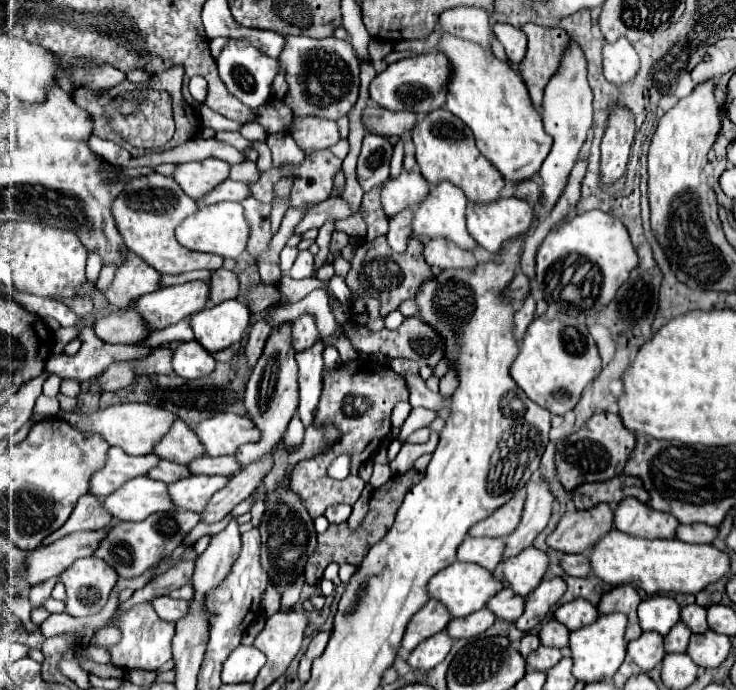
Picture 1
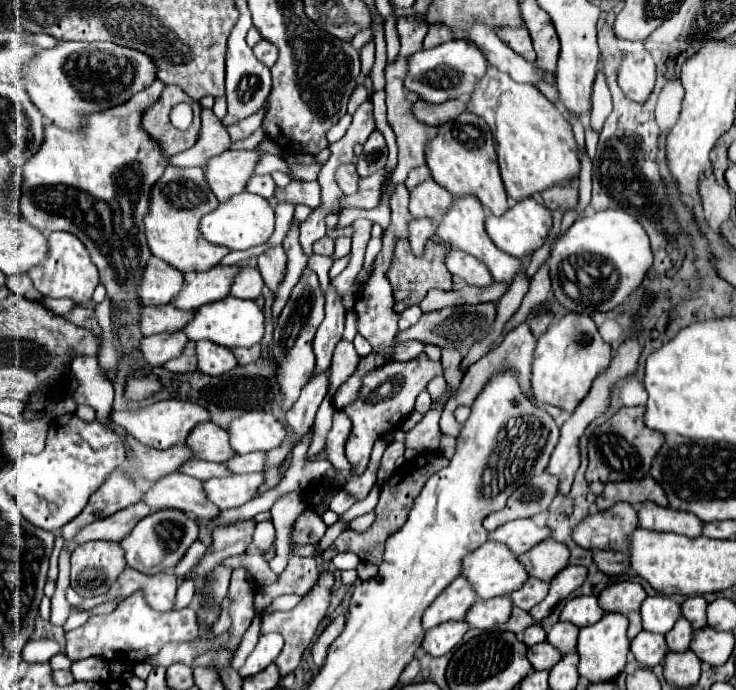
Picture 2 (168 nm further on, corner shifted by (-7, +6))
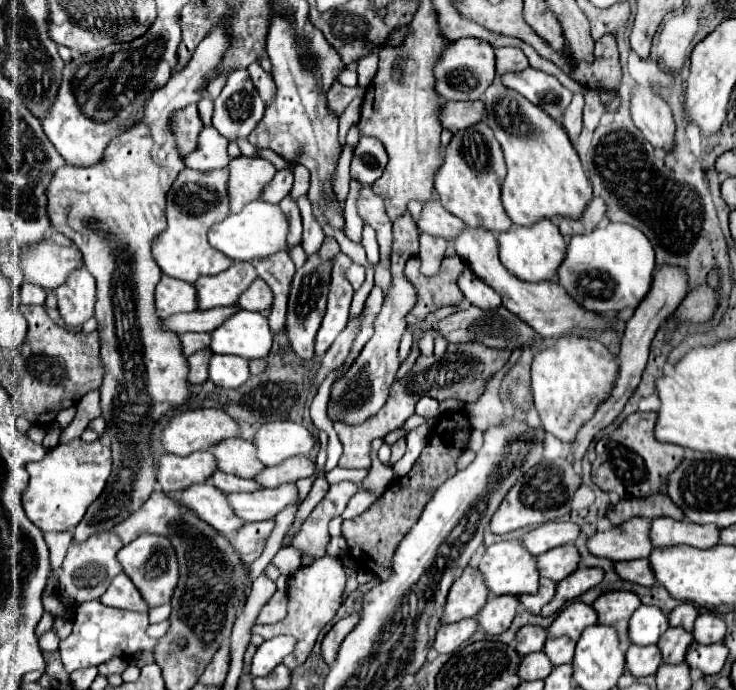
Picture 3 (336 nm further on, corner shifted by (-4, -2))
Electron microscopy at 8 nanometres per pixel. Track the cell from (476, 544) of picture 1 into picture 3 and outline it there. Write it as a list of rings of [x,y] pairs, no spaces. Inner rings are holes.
[[[549,521],[549,523],[539,525],[539,527],[531,529],[529,533],[525,533],[521,537],[521,541],[533,555],[541,555],[553,547],[559,547],[559,545],[565,545],[571,541],[575,543],[579,533],[581,533],[581,527],[577,523]]]

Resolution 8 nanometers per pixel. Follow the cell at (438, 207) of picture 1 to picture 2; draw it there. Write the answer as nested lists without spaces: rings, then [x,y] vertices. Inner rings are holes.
[[[460,195],[460,197],[454,197],[452,201],[452,207],[444,213],[438,229],[436,229],[436,235],[450,247],[458,247],[470,255],[474,255],[476,259],[480,259],[482,263],[486,263],[486,267],[490,269],[494,281],[500,281],[500,283],[512,283],[516,271],[520,269],[520,261],[504,251],[500,251],[488,237],[486,229],[484,229],[484,207],[482,203],[474,197],[474,195]]]

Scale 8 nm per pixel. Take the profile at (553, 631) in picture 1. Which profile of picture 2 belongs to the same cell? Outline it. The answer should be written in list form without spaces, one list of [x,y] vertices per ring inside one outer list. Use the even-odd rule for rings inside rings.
[[[558,621],[556,625],[552,625],[546,637],[546,641],[552,643],[556,649],[560,649],[564,655],[576,649],[576,639],[578,639],[578,627],[572,623],[564,623],[564,621]]]

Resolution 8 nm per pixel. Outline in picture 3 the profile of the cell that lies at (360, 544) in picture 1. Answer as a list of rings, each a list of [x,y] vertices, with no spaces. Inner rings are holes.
[[[445,411],[439,415],[435,421],[427,447],[423,449],[421,457],[415,461],[413,469],[405,475],[399,477],[383,495],[369,507],[365,513],[351,521],[343,521],[343,537],[347,539],[347,545],[351,549],[351,557],[357,561],[355,565],[359,569],[373,571],[381,581],[389,579],[393,573],[393,553],[401,539],[409,533],[413,523],[421,517],[421,511],[425,509],[425,503],[433,497],[433,491],[451,475],[455,475],[455,463],[461,457],[463,449],[467,449],[469,435],[473,431],[471,421],[467,417],[467,411]]]

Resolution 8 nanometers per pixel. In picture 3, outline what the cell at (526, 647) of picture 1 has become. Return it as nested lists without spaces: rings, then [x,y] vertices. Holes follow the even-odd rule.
[[[525,625],[517,631],[515,635],[515,641],[517,641],[517,653],[523,657],[527,653],[533,653],[533,651],[541,651],[543,645],[545,645],[545,639],[547,639],[547,633],[543,627],[537,627],[537,625]]]

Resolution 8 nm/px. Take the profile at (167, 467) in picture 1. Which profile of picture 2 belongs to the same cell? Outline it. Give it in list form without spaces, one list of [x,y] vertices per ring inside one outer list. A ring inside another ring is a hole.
[[[188,459],[178,471],[186,473],[190,477],[196,477],[200,481],[210,479],[210,477],[230,475],[230,471],[224,467],[224,463],[210,463],[210,461],[200,461],[200,459]]]

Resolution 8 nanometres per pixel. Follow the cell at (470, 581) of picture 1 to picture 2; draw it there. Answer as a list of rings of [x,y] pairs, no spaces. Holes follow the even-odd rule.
[[[486,541],[482,547],[478,547],[476,551],[468,553],[462,559],[462,577],[468,579],[476,597],[486,601],[486,599],[492,599],[492,597],[510,595],[520,585],[524,585],[524,581],[528,579],[528,573],[524,569],[524,565],[518,561],[518,557],[512,555],[506,545],[496,543],[496,541]]]

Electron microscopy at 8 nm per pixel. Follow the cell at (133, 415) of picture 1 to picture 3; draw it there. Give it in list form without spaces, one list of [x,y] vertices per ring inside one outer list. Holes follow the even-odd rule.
[[[223,409],[185,411],[175,415],[163,429],[163,445],[175,455],[205,451],[231,437],[239,437],[239,427]]]

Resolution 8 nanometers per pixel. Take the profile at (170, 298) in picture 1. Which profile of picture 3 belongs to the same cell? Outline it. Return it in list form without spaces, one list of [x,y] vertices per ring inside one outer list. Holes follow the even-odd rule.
[[[233,261],[233,265],[227,271],[215,277],[201,277],[195,283],[199,309],[237,305],[237,299],[241,297],[241,293],[255,279],[257,279],[255,267],[245,261]]]

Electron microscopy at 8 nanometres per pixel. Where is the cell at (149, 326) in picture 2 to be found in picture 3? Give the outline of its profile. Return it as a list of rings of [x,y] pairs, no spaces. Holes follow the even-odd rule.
[[[237,305],[235,307],[217,307],[217,309],[207,309],[207,311],[191,311],[191,313],[179,313],[163,321],[165,329],[171,329],[175,333],[187,333],[187,331],[215,331],[233,311],[241,311]]]

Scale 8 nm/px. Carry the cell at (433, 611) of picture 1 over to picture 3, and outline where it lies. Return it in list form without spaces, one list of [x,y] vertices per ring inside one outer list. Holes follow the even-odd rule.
[[[467,565],[465,573],[461,573],[449,589],[445,615],[441,621],[455,623],[467,617],[475,617],[481,611],[481,607],[487,603],[487,595],[489,589],[481,579],[481,571],[477,571],[477,567]]]

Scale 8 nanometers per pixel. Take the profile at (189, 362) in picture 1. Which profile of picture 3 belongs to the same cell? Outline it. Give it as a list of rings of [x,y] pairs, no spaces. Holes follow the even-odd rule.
[[[213,355],[209,363],[209,381],[225,389],[237,389],[249,379],[249,361],[233,355]]]

